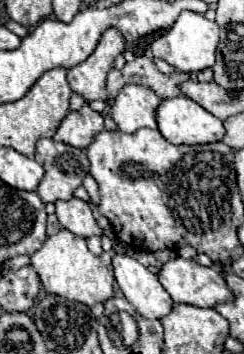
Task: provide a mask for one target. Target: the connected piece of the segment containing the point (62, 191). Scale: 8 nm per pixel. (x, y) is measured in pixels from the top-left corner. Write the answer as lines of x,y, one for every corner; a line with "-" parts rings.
40,138
36,142
36,162
46,170
36,190
42,202
70,200
72,192
82,184
90,166
82,150
54,142
50,138

